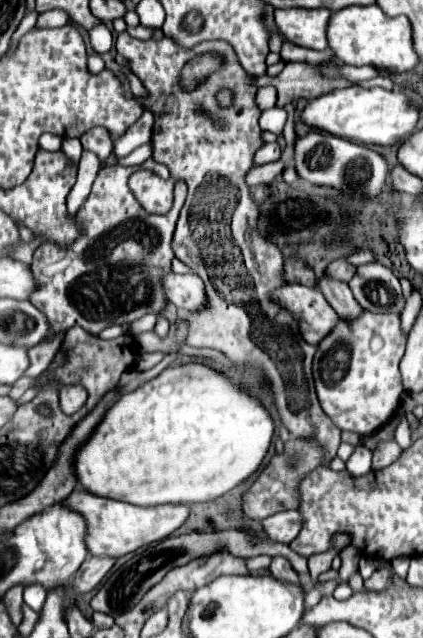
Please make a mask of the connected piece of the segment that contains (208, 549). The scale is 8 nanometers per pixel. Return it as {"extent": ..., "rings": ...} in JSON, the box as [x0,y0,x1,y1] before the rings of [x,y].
{"extent":[90,530,298,616],"rings":[[[224,530],[224,532],[192,532],[192,534],[182,534],[182,536],[170,536],[164,538],[160,542],[154,542],[150,546],[140,548],[130,560],[126,560],[122,566],[110,570],[110,574],[106,574],[106,578],[102,580],[96,596],[90,600],[92,610],[96,612],[106,612],[110,616],[118,616],[126,610],[130,610],[132,606],[136,606],[140,602],[140,598],[154,586],[158,584],[164,574],[176,566],[188,564],[194,558],[200,556],[210,556],[220,548],[228,548],[230,554],[240,556],[240,558],[250,558],[250,556],[258,556],[258,554],[268,554],[268,556],[284,556],[284,558],[298,558],[298,554],[294,554],[286,544],[258,544],[258,536],[248,536],[240,530]]]}

